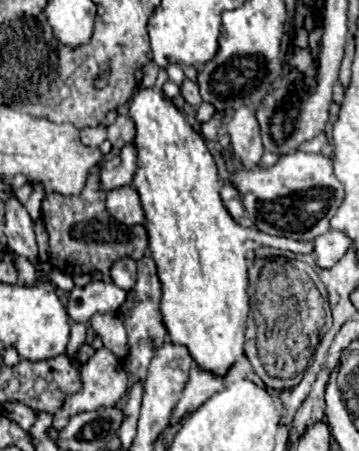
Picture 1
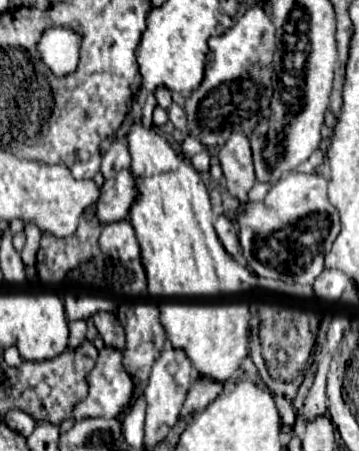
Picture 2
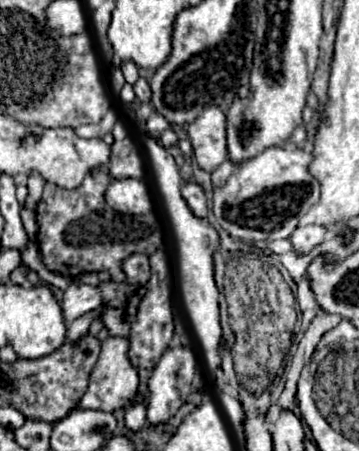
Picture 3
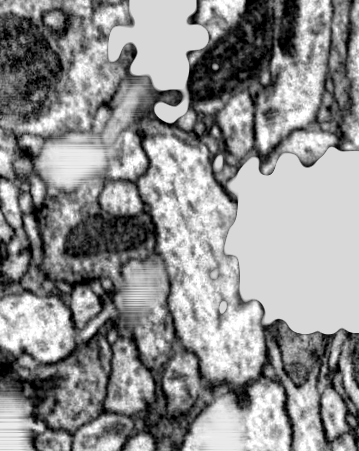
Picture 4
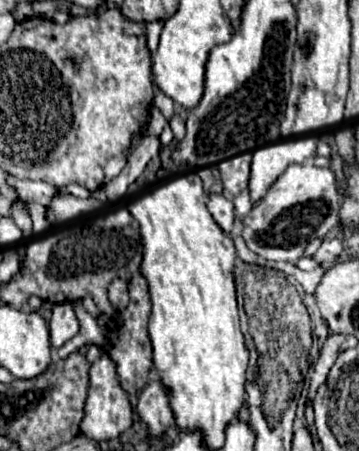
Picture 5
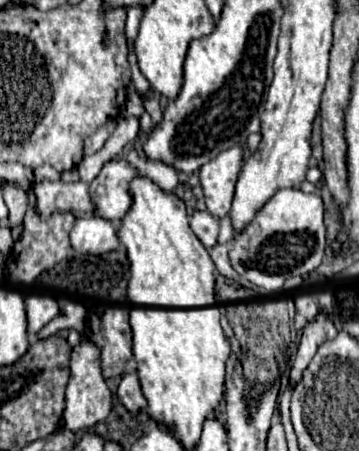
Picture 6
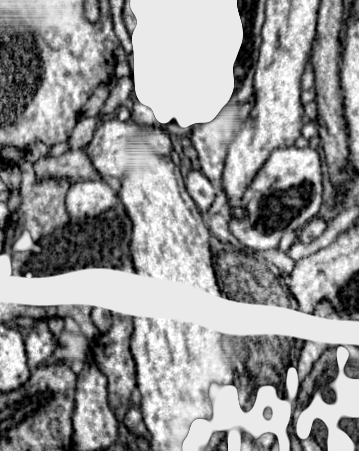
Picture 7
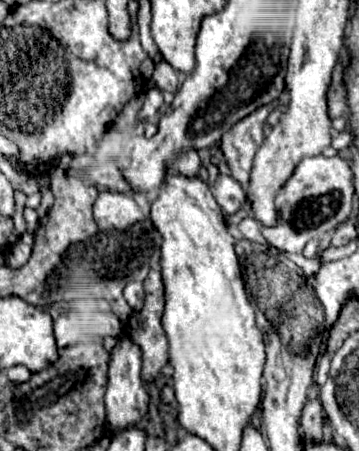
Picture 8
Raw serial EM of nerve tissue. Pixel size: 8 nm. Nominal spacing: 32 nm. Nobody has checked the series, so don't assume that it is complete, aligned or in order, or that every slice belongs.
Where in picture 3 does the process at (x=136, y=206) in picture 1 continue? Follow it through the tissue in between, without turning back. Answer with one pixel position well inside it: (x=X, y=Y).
(x=129, y=197)

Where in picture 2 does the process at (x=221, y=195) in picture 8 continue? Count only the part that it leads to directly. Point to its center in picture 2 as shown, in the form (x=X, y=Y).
(x=227, y=235)

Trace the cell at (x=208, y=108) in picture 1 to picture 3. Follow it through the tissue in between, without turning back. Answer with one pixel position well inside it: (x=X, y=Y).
(x=155, y=125)

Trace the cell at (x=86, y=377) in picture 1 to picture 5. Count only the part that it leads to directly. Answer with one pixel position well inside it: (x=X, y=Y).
(x=108, y=411)

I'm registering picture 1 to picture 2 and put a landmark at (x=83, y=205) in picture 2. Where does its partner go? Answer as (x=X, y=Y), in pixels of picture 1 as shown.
(x=89, y=167)

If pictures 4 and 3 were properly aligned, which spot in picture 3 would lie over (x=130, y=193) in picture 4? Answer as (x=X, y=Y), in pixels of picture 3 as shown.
(x=138, y=189)

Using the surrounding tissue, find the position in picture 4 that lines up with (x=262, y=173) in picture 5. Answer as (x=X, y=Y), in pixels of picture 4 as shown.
(x=266, y=135)

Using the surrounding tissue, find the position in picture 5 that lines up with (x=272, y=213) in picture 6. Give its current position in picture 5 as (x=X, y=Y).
(x=287, y=187)

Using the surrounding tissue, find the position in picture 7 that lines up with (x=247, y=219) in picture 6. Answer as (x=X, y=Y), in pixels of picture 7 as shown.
(x=241, y=183)

